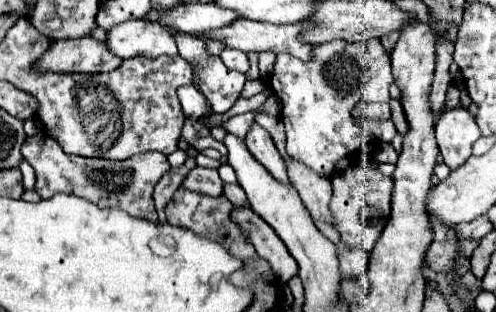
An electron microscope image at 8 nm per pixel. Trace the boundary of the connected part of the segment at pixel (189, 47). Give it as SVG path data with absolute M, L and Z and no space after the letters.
M172 30L172 34L178 44L180 56L188 64L200 66L200 90L210 102L212 110L216 114L224 114L226 110L230 110L246 84L246 76L228 70L220 58L208 56L206 50L198 50L196 38L190 38L180 30Z

